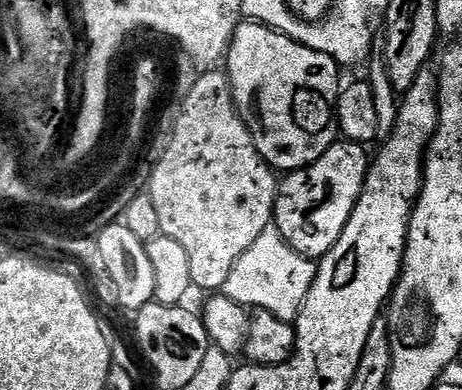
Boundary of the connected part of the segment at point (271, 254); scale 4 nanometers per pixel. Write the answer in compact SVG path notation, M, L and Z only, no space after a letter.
M271 225L252 241L252 249L232 265L228 281L223 285L221 294L232 297L241 307L272 313L278 319L297 320L298 311L312 289L312 283L318 273L315 260L296 253L285 241L277 227Z

